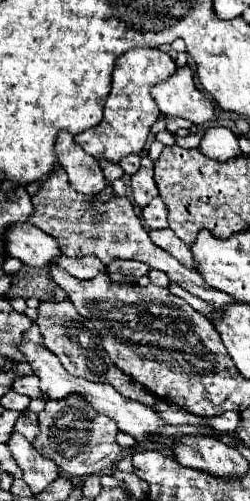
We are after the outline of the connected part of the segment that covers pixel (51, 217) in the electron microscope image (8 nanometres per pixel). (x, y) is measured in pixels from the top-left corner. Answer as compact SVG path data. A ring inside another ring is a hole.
M57 166L45 180L39 182L39 192L33 196L33 206L35 206L35 210L31 216L31 224L41 228L45 234L57 238L65 256L71 256L71 258L95 256L103 264L111 264L115 258L147 262L151 268L163 270L171 282L181 284L181 288L203 298L207 304L211 304L215 308L221 308L221 306L233 302L233 298L229 294L211 288L199 276L197 270L185 268L179 260L171 258L165 250L153 246L147 230L143 228L141 220L137 218L137 214L133 210L133 204L129 202L129 198L113 196L111 200L101 202L97 196L95 198L81 196L79 192L75 192L69 186L65 170Z

